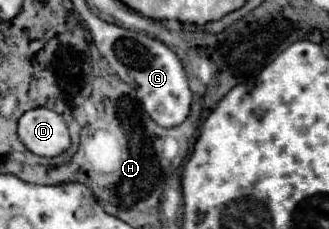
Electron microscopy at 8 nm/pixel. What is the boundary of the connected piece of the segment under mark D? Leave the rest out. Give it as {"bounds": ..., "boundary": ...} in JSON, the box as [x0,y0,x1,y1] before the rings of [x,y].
{"bounds":[18,108,70,156],"boundary":[[[34,108],[20,116],[18,136],[22,144],[38,156],[58,156],[70,146],[70,136],[62,116],[50,108]]]}

